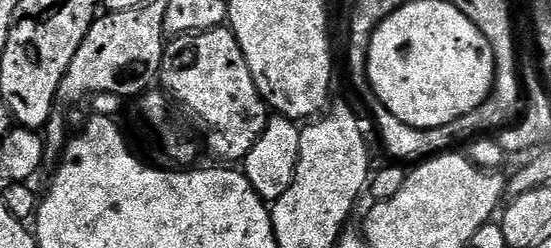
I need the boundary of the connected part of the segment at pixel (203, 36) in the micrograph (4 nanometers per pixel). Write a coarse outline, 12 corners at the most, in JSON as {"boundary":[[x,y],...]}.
{"boundary":[[225,26],[172,37],[159,84],[244,161],[271,115]]}

